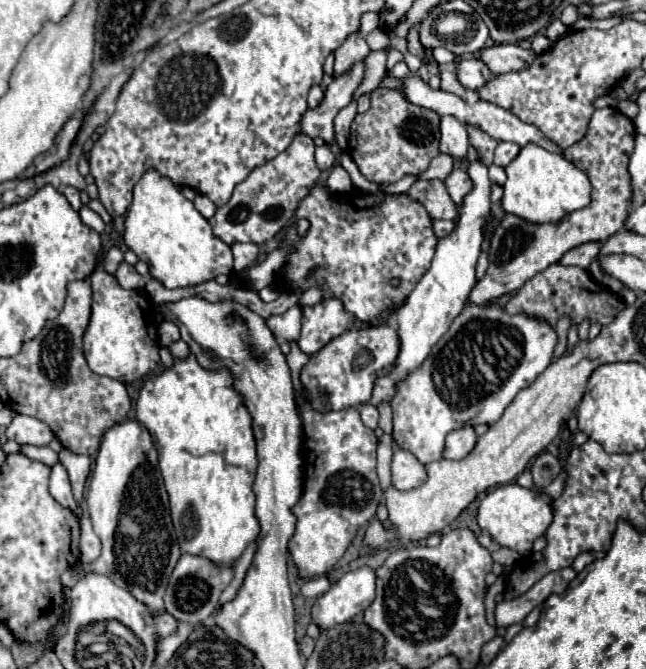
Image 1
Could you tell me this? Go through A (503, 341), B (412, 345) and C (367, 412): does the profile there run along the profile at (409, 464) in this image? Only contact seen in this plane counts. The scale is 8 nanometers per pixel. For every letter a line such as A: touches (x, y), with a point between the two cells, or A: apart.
A: touches (411, 452)
B: apart
C: apart

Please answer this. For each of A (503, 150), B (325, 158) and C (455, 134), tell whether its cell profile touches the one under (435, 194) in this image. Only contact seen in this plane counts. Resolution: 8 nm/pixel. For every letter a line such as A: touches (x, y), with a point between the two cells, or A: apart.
A: apart
B: apart
C: apart

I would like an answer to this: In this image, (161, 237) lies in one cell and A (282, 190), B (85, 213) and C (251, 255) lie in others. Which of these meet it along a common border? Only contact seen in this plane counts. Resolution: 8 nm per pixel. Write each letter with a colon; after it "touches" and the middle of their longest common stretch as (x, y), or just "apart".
A: touches (217, 236)
B: apart
C: touches (232, 258)

